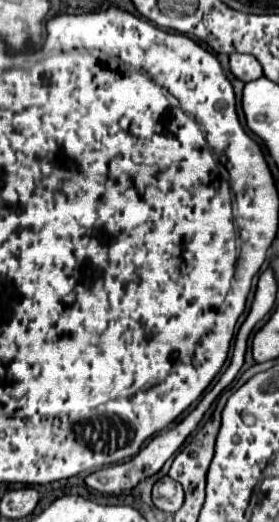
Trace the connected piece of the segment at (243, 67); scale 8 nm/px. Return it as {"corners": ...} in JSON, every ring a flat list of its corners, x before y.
{"corners":[[232,54,230,56,230,72,242,82,252,82,254,78,262,76,262,66,250,54]]}

